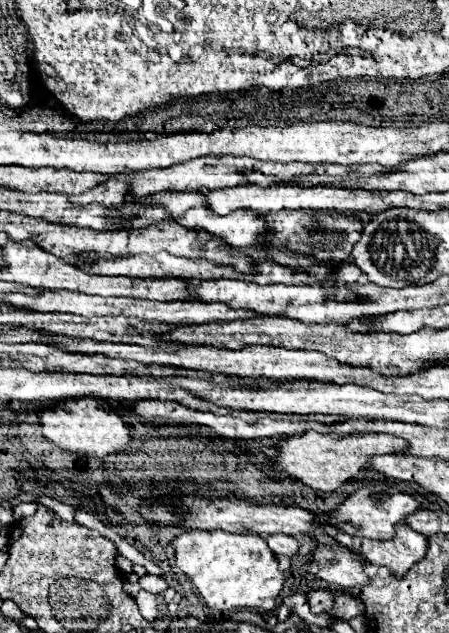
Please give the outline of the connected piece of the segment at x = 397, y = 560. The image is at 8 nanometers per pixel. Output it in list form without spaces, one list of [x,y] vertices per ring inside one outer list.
[[[406,523],[396,527],[396,537],[390,541],[362,539],[362,555],[374,563],[384,565],[396,577],[404,577],[406,571],[426,555],[426,537],[410,529]]]

